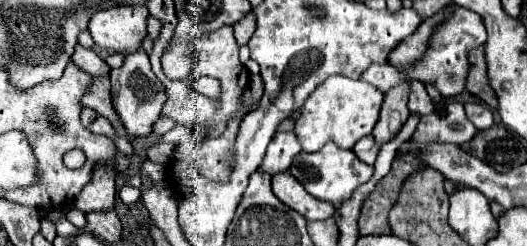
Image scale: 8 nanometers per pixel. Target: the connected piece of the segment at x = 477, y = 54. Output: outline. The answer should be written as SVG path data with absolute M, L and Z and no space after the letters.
M475 48L469 52L469 76L465 88L479 96L489 108L497 108L497 94L493 92L489 78L487 78L487 64L485 64L485 50Z

